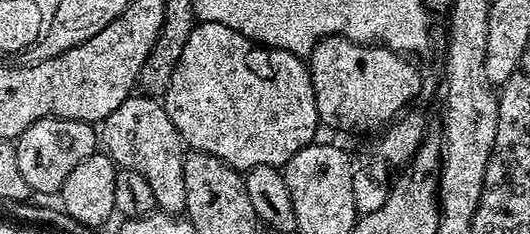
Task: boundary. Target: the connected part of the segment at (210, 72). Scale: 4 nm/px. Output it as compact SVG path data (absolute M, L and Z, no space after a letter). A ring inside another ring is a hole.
M198 22L188 36L188 44L184 44L184 52L180 55L180 64L176 64L176 72L172 72L172 84L168 84L164 105L168 112L168 120L172 120L172 124L176 124L176 132L180 132L183 143L191 151L199 150L205 154L216 156L220 160L224 160L224 164L228 164L233 170L239 172L245 172L257 166L285 167L286 162L292 160L292 156L296 156L296 152L300 152L317 139L314 137L317 136L318 130L320 131L316 112L316 96L307 63L299 55L287 50L275 50L272 46L263 46L262 43L245 38L240 32L215 22Z

